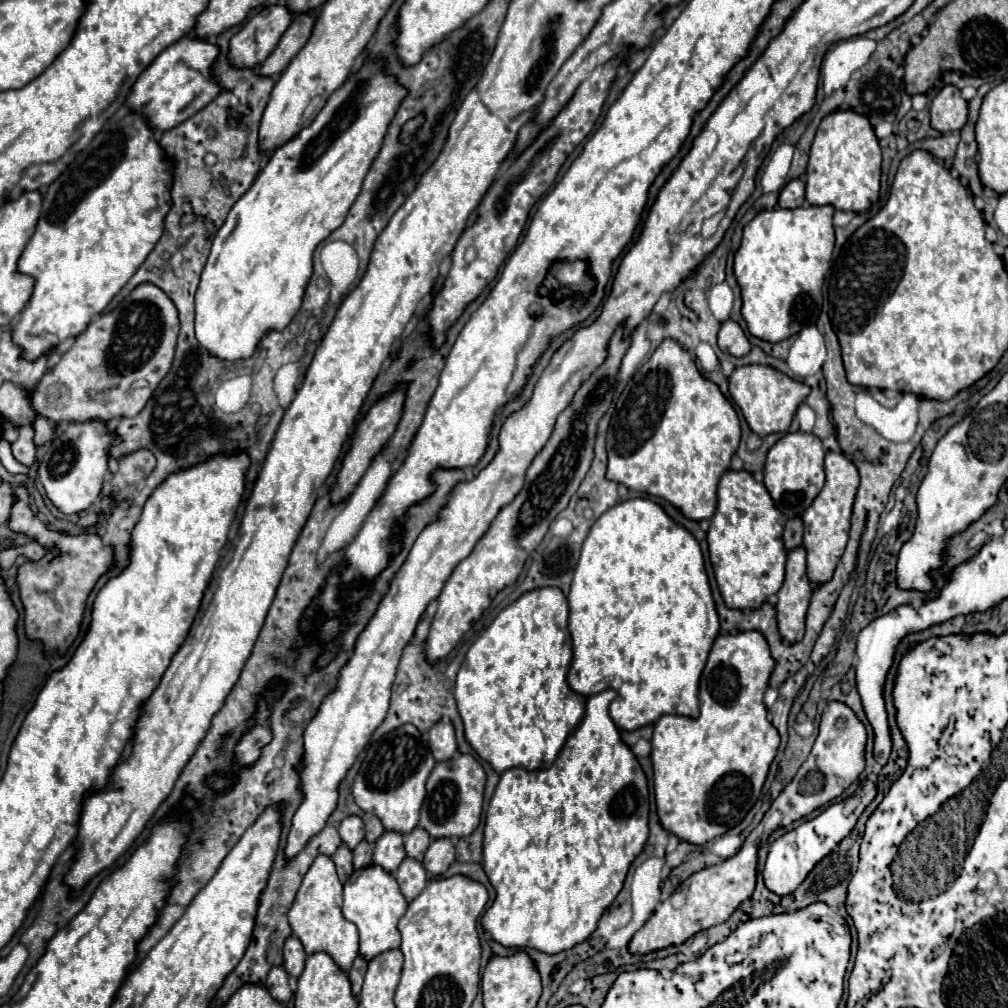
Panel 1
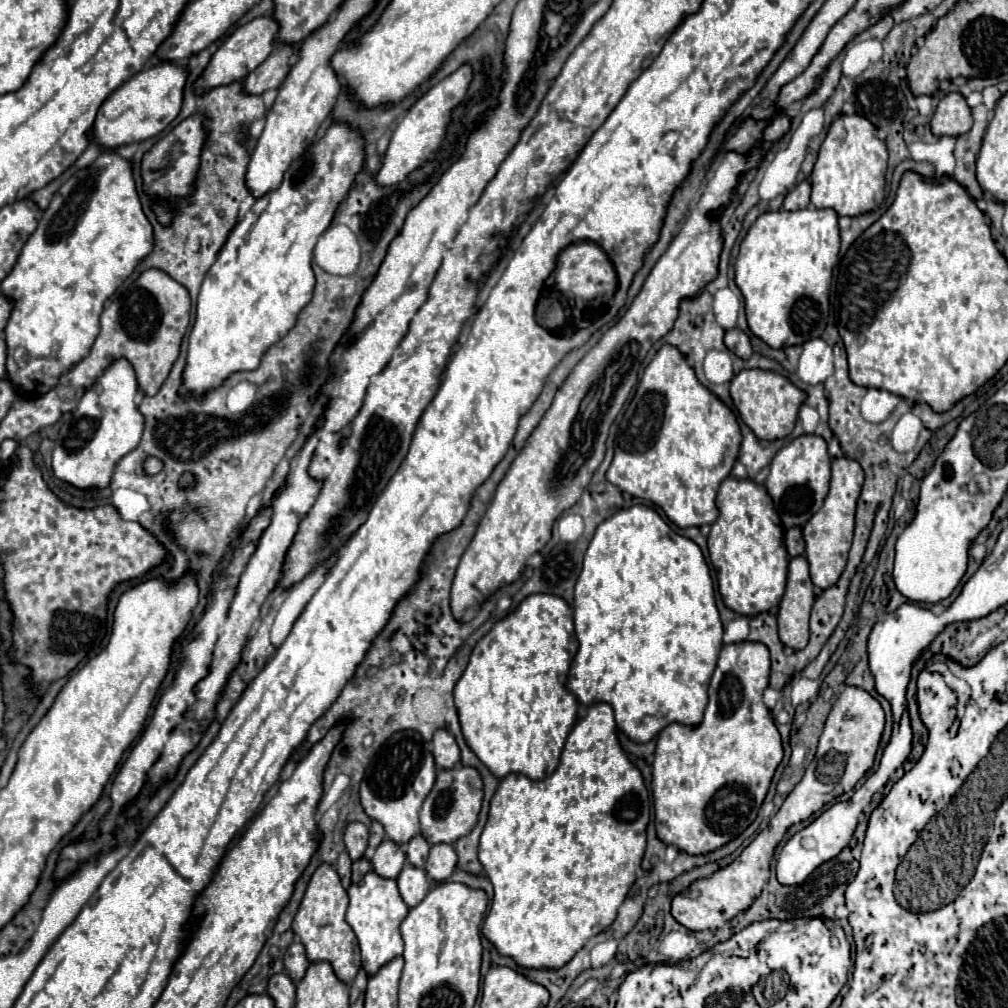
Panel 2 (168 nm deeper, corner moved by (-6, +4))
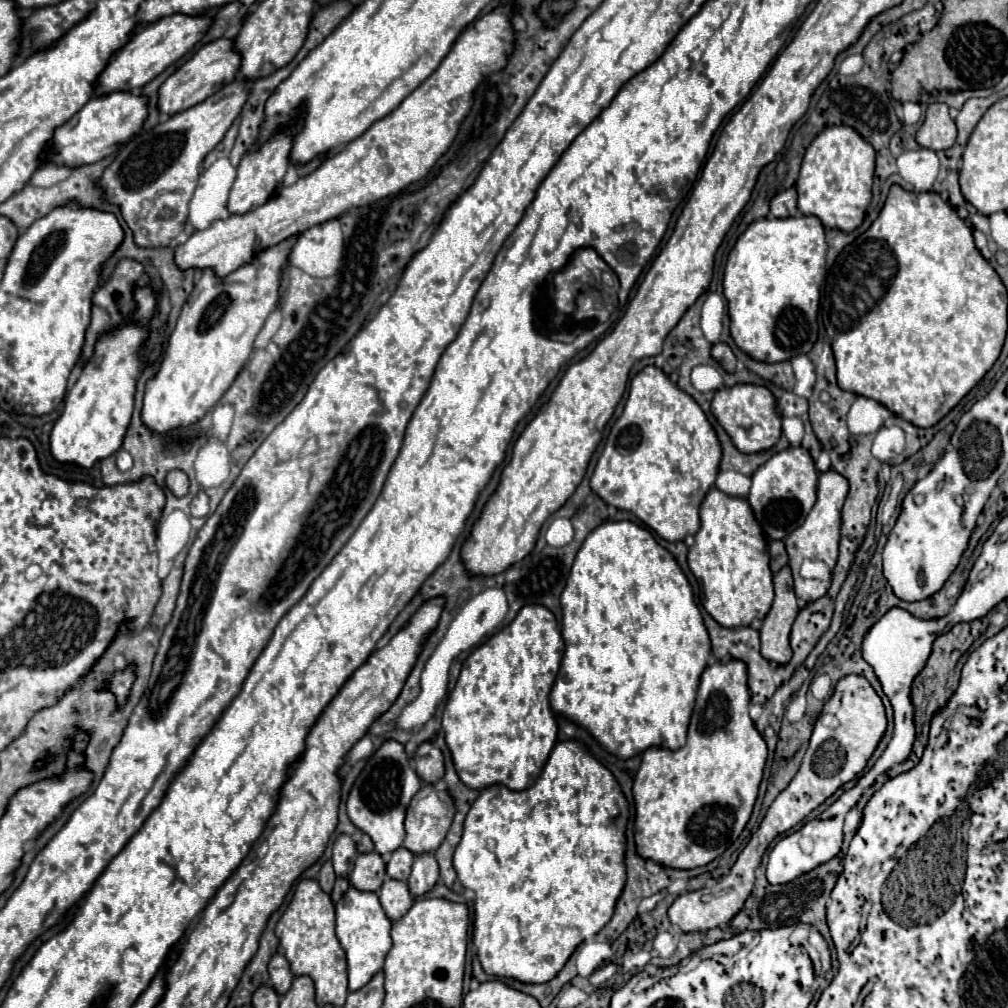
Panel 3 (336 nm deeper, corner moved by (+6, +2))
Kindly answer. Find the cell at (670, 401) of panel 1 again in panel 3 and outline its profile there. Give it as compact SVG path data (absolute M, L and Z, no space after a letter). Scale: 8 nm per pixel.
M646 366L630 382L624 412L610 428L604 450L590 478L590 486L606 504L612 504L620 510L630 510L660 538L676 542L698 532L698 510L706 492L714 486L720 460L722 448L718 436L696 400L680 390L658 366Z

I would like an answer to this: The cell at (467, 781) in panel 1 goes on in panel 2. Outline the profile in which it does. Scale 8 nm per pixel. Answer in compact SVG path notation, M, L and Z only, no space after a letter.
M456 766L454 770L438 770L436 784L426 796L420 808L420 832L430 844L452 844L458 838L466 836L480 812L482 804L482 780L474 768Z

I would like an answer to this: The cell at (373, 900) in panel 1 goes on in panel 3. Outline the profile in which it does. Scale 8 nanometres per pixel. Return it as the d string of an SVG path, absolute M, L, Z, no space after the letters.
M350 886L348 892L342 896L342 900L336 902L336 936L346 952L350 990L360 990L364 984L370 982L370 978L378 970L382 970L384 958L392 948L390 926L392 920L380 906L380 898L376 896L376 892L366 892Z

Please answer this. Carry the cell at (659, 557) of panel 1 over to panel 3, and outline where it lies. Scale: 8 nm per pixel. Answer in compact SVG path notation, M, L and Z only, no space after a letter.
M606 520L586 536L582 548L578 550L560 602L562 602L562 638L564 638L566 650L564 650L564 658L560 664L560 672L558 672L552 692L550 692L552 710L556 714L564 714L568 720L572 718L572 722L588 728L594 734L594 738L610 754L616 754L620 758L632 758L636 754L642 754L650 746L682 748L682 744L686 744L686 732L688 732L688 722L690 722L692 708L694 708L700 674L710 660L712 648L710 648L710 638L708 638L702 614L694 602L692 586L690 586L688 578L684 576L682 568L678 566L676 558L654 540L654 536L648 528L644 528L632 520L620 520L620 522Z

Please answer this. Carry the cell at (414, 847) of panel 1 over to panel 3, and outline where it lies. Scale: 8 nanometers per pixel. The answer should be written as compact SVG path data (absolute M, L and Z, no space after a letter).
M400 846L398 850L392 852L392 858L386 866L386 874L396 880L408 880L412 862L414 862L414 854L410 850L406 850L404 846Z

